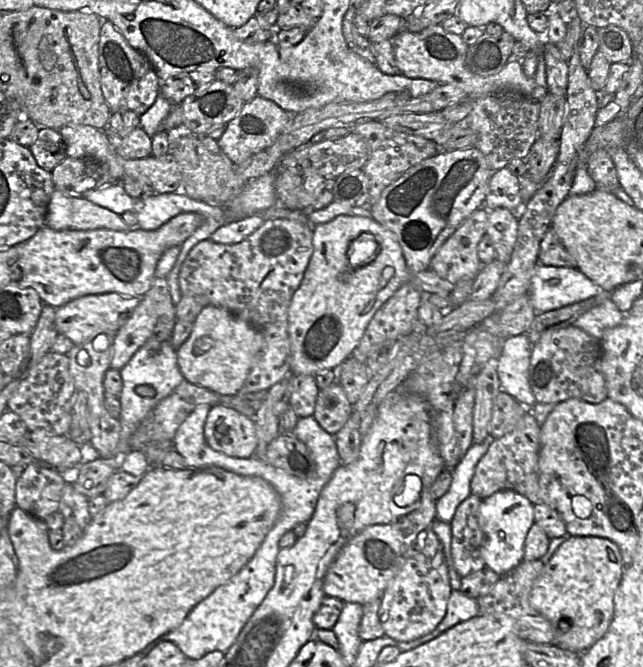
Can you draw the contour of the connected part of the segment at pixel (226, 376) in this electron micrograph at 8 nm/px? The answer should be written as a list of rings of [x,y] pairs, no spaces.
[[[207,305],[197,316],[189,338],[176,351],[179,370],[185,381],[219,395],[235,396],[264,348],[260,332],[229,311]]]

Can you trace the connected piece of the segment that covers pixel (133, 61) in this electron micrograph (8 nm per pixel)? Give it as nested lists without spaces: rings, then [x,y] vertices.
[[[103,21],[99,39],[100,86],[110,111],[129,110],[142,116],[155,102],[160,93],[161,82],[147,59],[131,47],[124,36],[109,21]]]

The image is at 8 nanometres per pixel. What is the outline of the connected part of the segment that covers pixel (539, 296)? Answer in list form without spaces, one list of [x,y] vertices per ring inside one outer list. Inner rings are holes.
[[[537,262],[529,298],[537,313],[556,310],[589,298],[601,290],[577,268],[544,266]]]

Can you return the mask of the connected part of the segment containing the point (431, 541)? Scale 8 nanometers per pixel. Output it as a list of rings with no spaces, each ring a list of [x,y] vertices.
[[[431,527],[405,535],[404,564],[382,595],[379,609],[385,635],[399,642],[432,632],[445,617],[452,592],[443,546]]]

